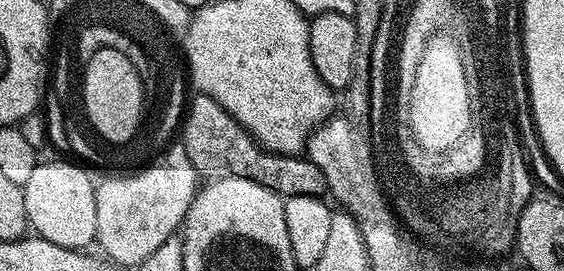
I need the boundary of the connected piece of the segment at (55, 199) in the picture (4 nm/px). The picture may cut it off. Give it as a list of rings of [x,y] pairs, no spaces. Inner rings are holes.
[[[41,160],[22,187],[31,232],[50,243],[58,243],[58,247],[87,250],[91,246],[88,244],[96,241],[98,231],[96,186],[86,170],[68,161]]]

